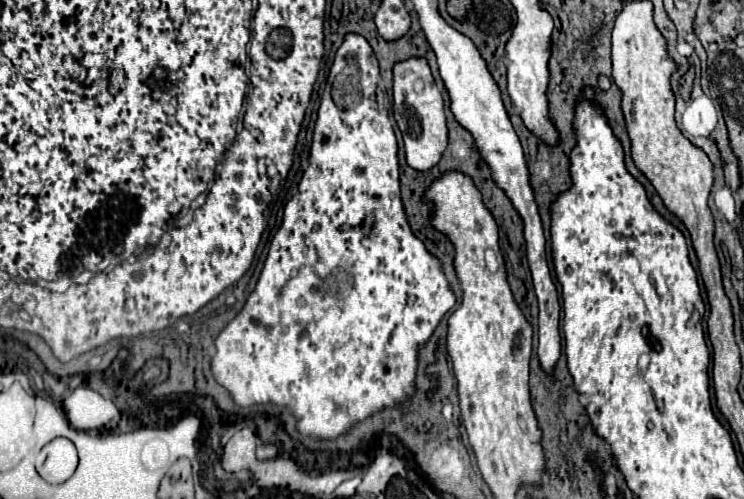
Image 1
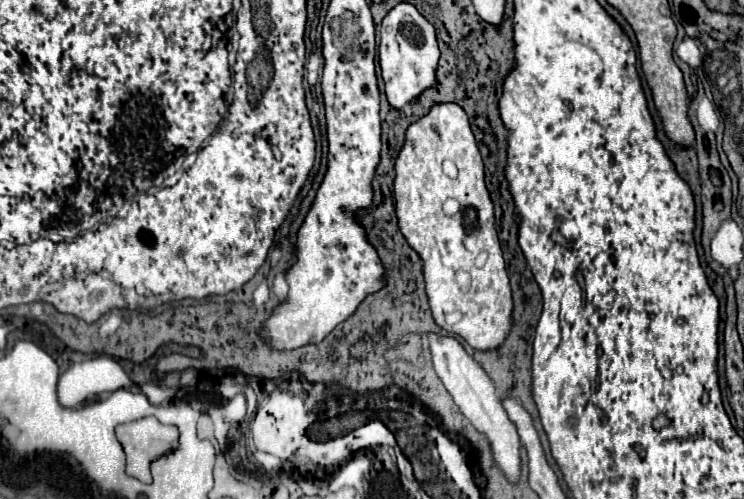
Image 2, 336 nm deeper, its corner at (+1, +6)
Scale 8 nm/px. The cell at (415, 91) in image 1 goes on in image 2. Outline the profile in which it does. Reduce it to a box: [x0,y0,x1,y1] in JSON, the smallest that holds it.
[378,2,438,110]

